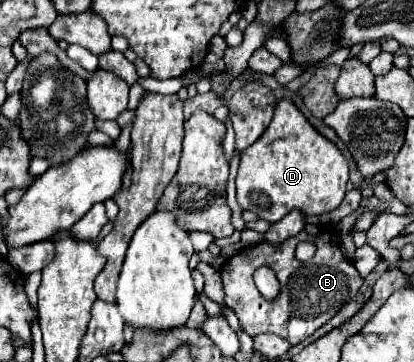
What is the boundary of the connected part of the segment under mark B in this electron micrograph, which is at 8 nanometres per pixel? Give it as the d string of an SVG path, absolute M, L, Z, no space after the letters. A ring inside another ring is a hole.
M322 226L316 236L308 232L300 232L280 244L260 242L258 246L242 248L238 254L228 258L222 266L220 276L226 292L226 306L234 310L244 332L250 336L258 336L264 332L278 334L290 344L298 344L308 338L314 330L318 330L324 322L328 322L348 300L352 300L362 286L362 276L340 252L340 236L334 228ZM298 242L314 242L316 254L308 262L300 262L294 256L294 248ZM268 266L274 270L280 282L280 294L274 300L264 300L264 296L254 286L252 274L256 268Z

